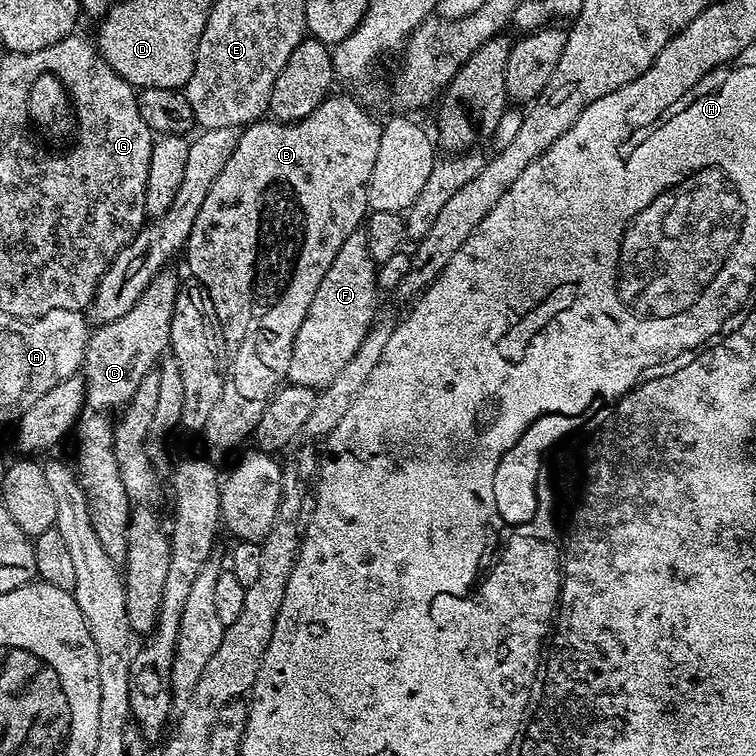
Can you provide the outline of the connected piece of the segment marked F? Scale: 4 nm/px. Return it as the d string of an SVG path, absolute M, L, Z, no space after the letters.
M363 230L350 234L350 238L342 242L338 258L330 262L330 270L326 270L326 278L322 278L318 291L314 294L314 302L310 302L306 318L302 318L302 326L298 326L290 354L290 370L286 377L288 384L319 390L330 386L330 382L334 382L334 378L342 374L346 362L354 358L355 352L362 346L362 338L366 338L378 316L377 267L370 254L370 246L366 246Z

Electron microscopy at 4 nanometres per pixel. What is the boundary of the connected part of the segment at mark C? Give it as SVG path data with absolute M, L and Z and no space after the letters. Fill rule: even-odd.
M172 270L160 272L152 279L150 286L142 290L142 298L138 298L138 302L134 302L134 306L130 306L130 310L126 310L122 318L114 318L114 322L99 325L89 335L82 365L82 379L85 405L91 411L106 412L109 411L108 408L116 406L120 408L127 404L129 398L138 389L142 378L151 373L157 367L161 357L169 351L170 322L174 318L174 302L178 298L181 283L181 277L176 277Z

